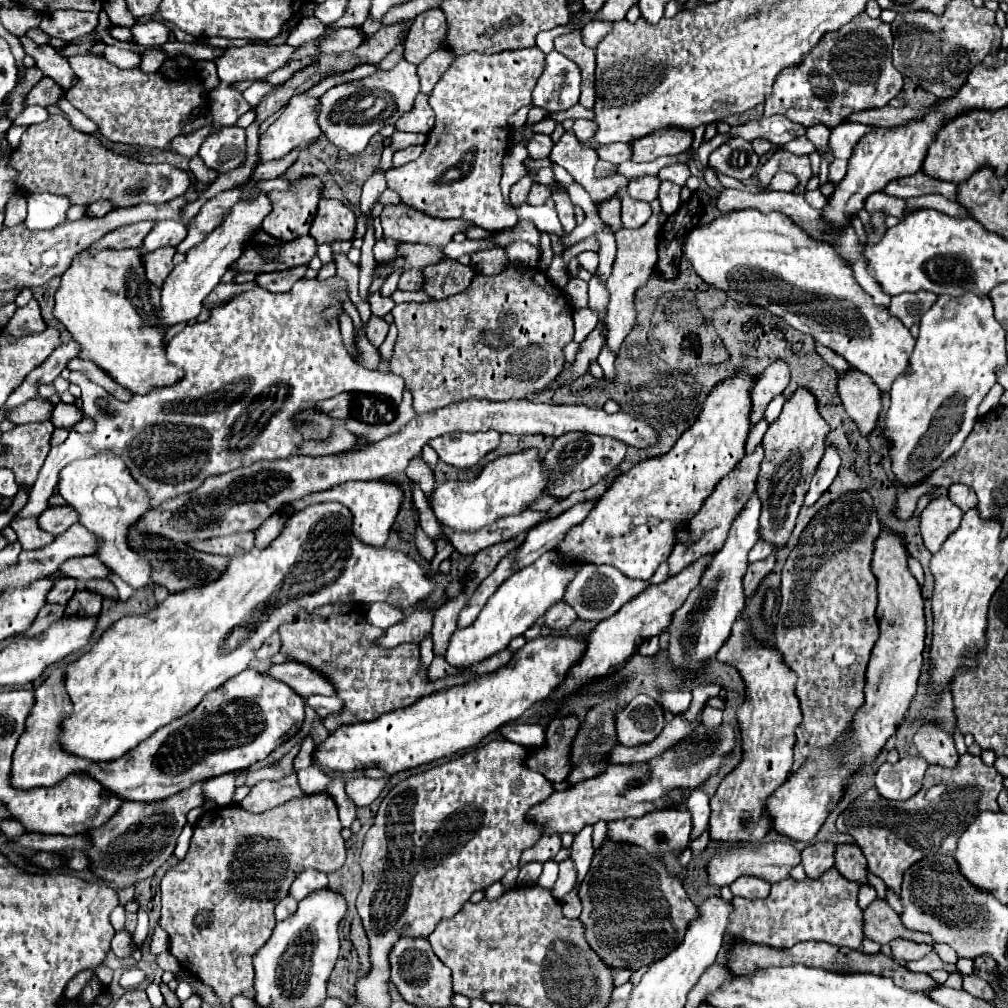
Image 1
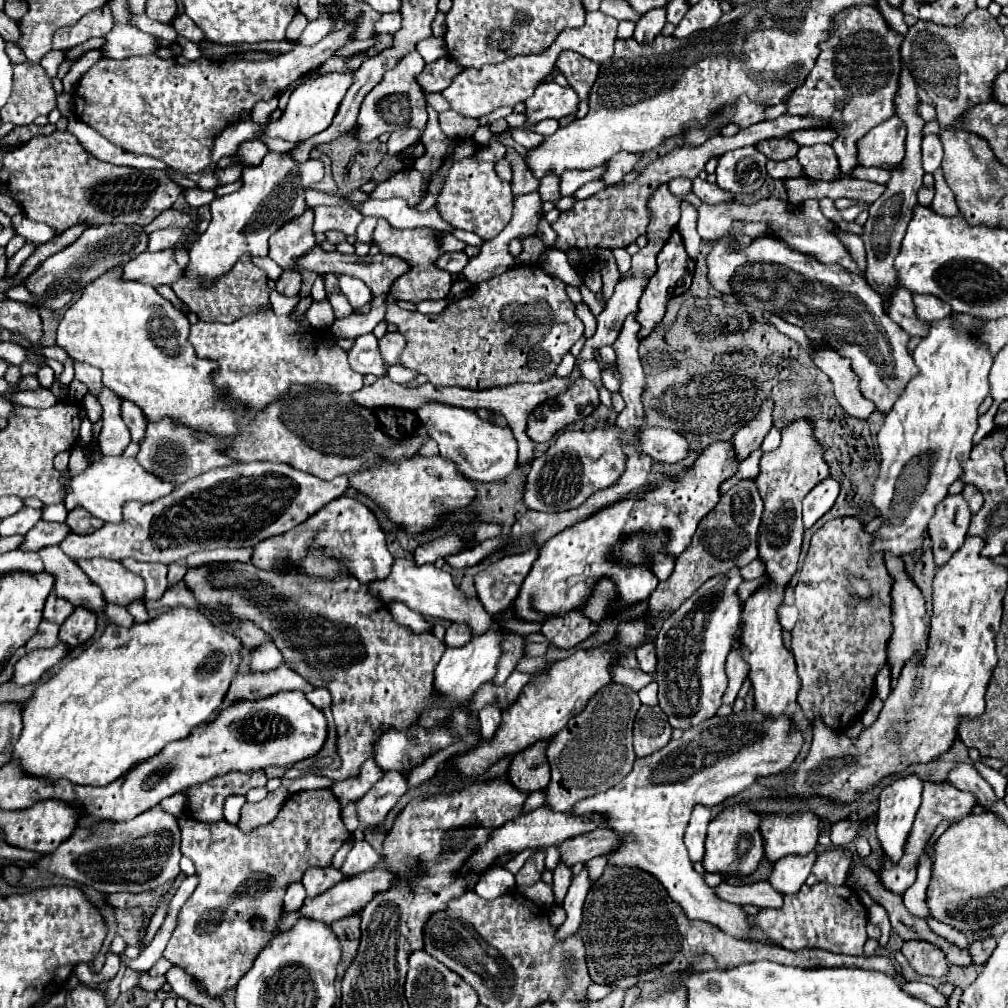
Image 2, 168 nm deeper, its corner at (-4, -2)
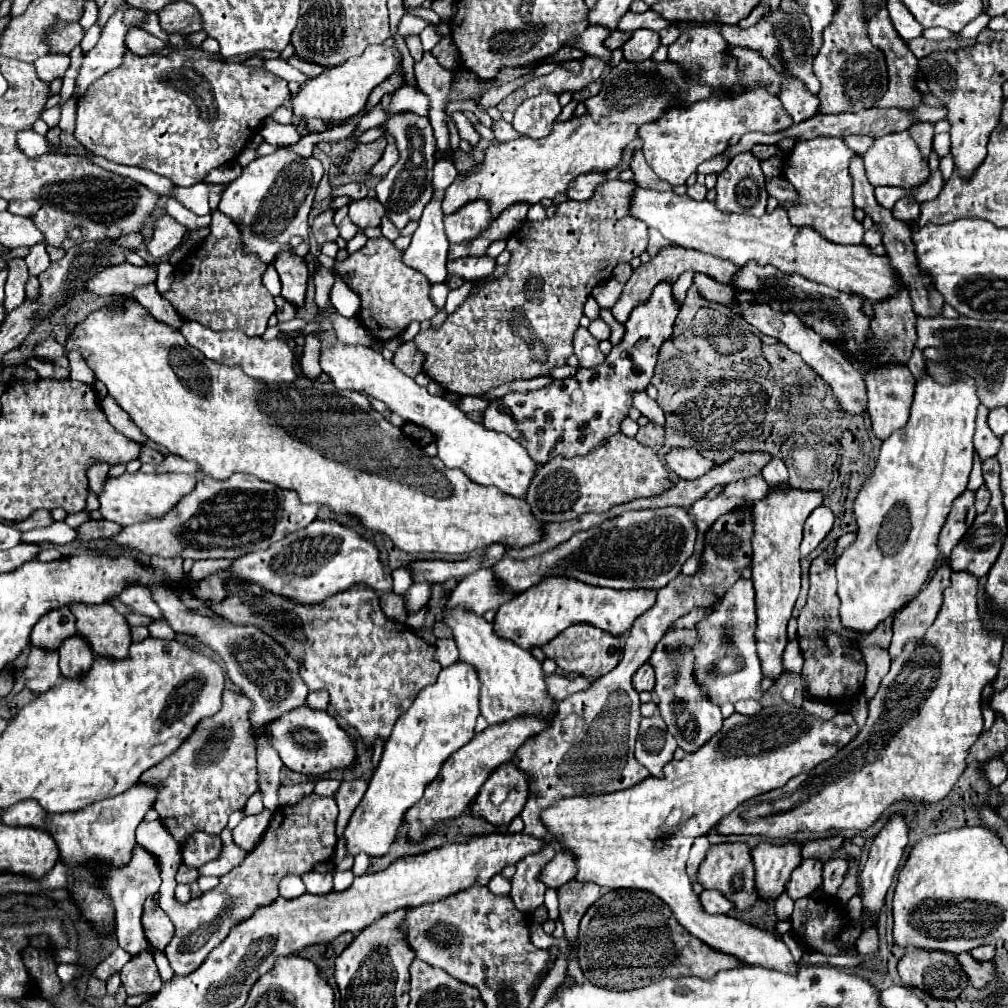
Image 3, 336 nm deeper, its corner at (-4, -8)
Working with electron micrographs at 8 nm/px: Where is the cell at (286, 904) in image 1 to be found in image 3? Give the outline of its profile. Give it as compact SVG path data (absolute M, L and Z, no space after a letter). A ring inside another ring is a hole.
M286 876L280 882L280 896L284 896L284 898L298 898L304 892L306 892L304 884L302 884L302 880L298 876Z

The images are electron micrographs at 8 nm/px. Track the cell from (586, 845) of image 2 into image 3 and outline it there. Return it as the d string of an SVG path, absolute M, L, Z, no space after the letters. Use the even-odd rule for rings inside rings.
M558 850L556 856L544 866L540 880L550 888L560 888L562 884L574 878L574 872L578 872L578 866L574 864L574 856L566 856L566 852Z

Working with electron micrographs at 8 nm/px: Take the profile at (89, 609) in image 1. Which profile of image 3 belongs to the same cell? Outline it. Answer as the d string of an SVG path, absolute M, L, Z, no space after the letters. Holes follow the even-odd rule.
M78 634L66 638L58 648L58 652L60 652L60 672L66 678L78 676L94 662L94 654L90 652L90 648L86 648L86 640L82 640L82 636Z

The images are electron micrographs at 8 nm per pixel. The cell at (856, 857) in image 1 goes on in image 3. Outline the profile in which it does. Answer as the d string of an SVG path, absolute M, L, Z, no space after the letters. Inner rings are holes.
M968 952L954 954L956 960L962 964L966 976L970 978L970 984L976 988L982 988L992 978L992 962L978 962Z

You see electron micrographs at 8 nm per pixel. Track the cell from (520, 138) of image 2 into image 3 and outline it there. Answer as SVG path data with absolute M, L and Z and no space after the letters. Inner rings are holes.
M504 120L494 122L494 128L492 130L494 130L498 142L510 142L510 140L516 140L520 136L518 132L514 132L514 126L508 124L508 122L504 122Z

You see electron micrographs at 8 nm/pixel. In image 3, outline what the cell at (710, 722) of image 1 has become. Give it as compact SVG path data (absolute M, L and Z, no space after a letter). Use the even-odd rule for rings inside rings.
M738 580L726 596L716 600L716 612L706 620L696 624L698 630L698 644L696 652L696 678L704 684L708 696L722 706L724 702L738 702L738 700L760 700L760 660L756 654L756 612L754 612L754 584L752 580Z

